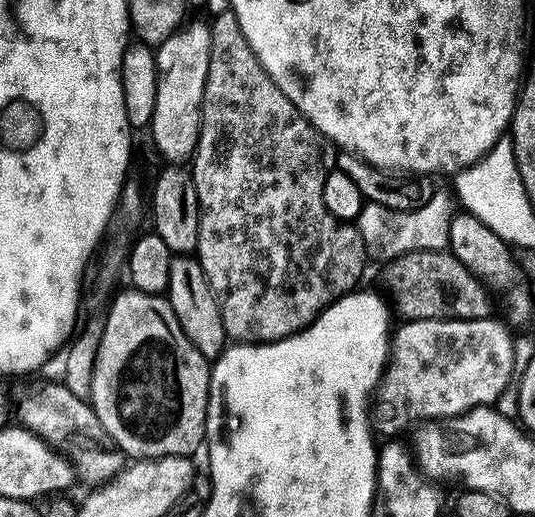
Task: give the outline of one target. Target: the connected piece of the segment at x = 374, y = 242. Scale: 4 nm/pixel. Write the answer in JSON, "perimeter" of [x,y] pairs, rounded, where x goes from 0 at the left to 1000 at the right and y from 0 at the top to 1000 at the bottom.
{"perimeter":[[[828,364],[815,366],[813,377],[806,381],[802,395],[794,395],[794,402],[778,406],[729,406],[703,391],[686,391],[669,418],[667,443],[679,478],[686,482],[688,501],[729,503],[774,484],[836,484],[839,441],[854,406],[847,383],[845,391]]]}

